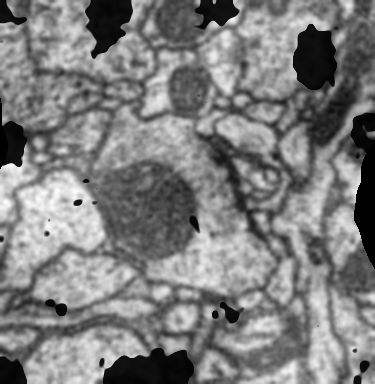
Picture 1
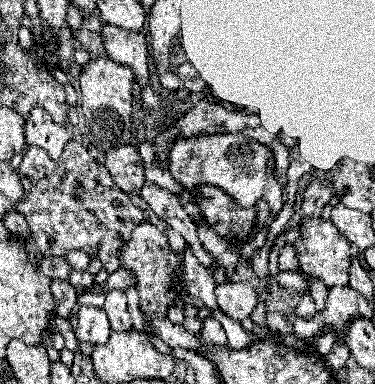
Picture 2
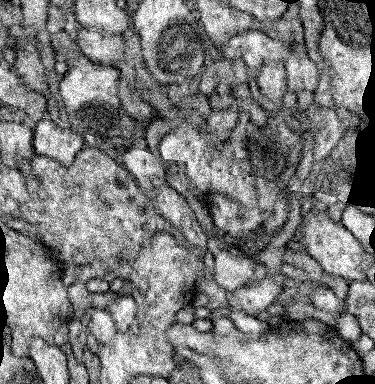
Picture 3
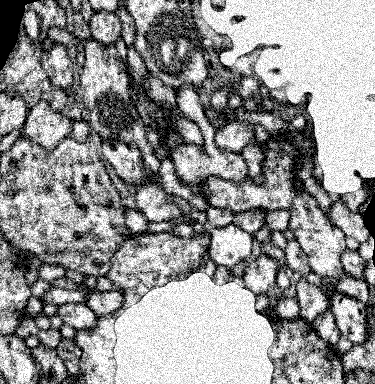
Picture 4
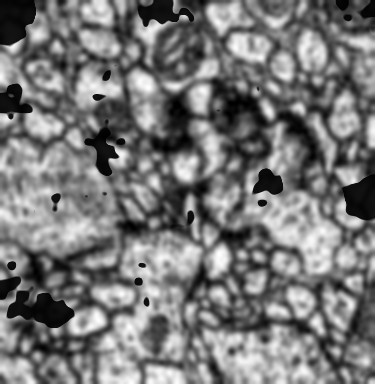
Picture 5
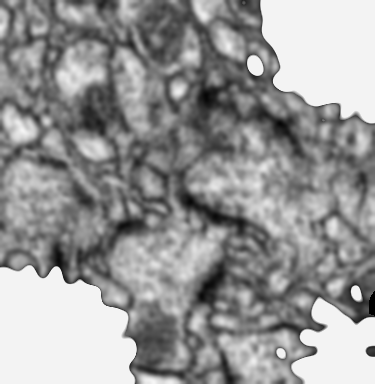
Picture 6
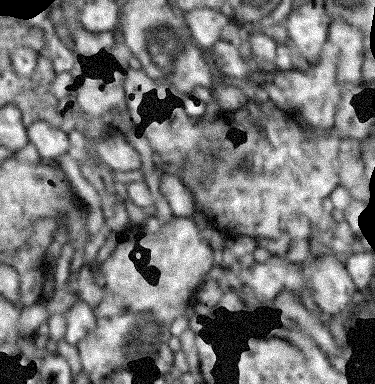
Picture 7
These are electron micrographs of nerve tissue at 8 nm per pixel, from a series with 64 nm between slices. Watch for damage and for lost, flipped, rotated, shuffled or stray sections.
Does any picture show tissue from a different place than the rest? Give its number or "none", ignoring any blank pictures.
1

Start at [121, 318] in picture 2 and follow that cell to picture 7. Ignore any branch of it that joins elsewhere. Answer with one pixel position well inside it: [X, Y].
[87, 288]

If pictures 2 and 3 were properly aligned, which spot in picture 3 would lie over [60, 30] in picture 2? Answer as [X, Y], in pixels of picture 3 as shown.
[41, 45]

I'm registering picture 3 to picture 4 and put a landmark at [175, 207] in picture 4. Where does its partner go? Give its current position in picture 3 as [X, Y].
[184, 213]

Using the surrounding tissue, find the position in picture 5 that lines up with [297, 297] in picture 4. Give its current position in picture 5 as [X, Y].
[290, 302]

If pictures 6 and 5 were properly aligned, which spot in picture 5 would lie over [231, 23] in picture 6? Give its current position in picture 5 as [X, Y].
[246, 24]

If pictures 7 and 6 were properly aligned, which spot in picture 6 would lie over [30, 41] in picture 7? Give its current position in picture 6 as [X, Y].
[4, 0]

